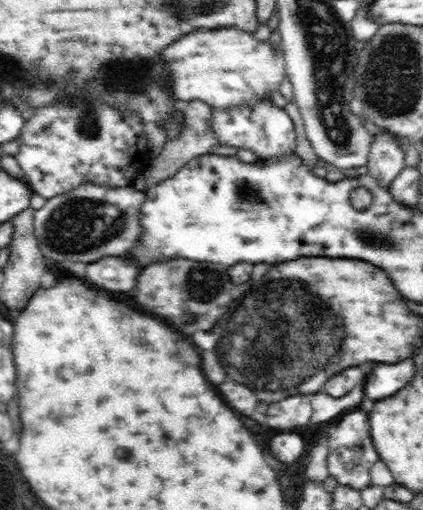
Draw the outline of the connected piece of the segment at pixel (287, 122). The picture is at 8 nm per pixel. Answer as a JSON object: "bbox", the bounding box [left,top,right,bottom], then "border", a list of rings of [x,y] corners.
{"bbox":[211,100,296,156],"border":[[[272,100],[244,105],[238,109],[213,110],[211,127],[214,136],[222,144],[234,146],[236,149],[250,149],[257,156],[279,156],[282,152],[290,152],[296,147],[296,129],[290,115]]]}

